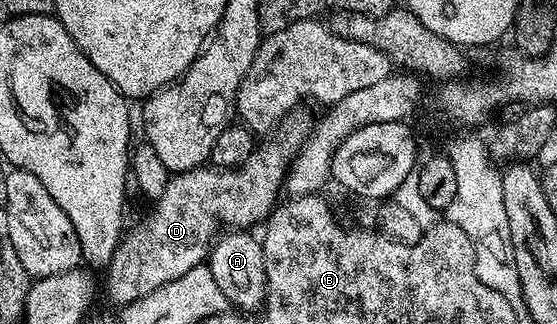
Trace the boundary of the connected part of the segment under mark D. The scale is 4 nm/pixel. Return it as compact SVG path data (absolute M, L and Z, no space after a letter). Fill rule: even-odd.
M297 109L279 124L275 133L277 134L275 143L260 142L241 166L223 170L204 165L172 174L168 178L165 192L154 200L151 213L143 223L137 224L133 229L128 228L120 238L117 249L114 250L113 257L105 269L107 293L110 299L122 307L143 299L153 289L159 289L161 285L175 281L182 274L189 273L190 269L202 266L210 256L212 242L220 227L249 229L257 222L259 224L264 222L274 210L279 199L277 197L279 189L281 193L289 166L312 128L313 118L303 112L303 109Z

